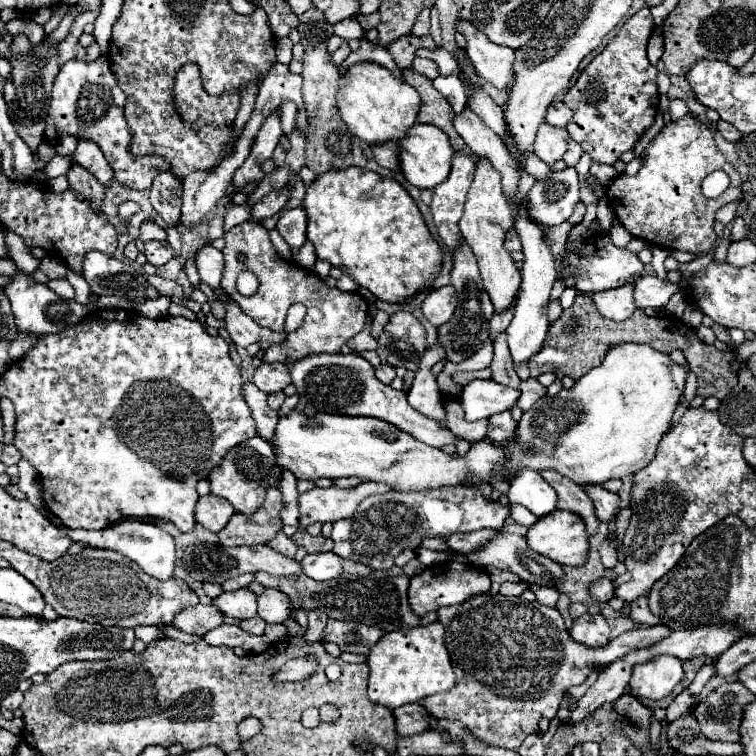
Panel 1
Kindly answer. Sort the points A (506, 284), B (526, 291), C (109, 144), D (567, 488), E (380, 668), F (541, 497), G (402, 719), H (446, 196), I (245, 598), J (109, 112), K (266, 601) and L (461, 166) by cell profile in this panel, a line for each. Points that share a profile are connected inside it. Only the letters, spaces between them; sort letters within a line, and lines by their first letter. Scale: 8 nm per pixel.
A
B
C J
D
E
F
G
H L
I
K

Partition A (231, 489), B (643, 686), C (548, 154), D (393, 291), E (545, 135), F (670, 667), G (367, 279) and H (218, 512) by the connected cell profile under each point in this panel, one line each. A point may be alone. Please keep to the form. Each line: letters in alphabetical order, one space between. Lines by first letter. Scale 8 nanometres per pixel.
A
B F
C E
D G
H

